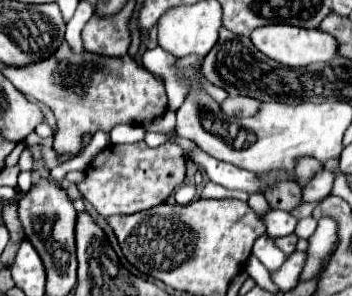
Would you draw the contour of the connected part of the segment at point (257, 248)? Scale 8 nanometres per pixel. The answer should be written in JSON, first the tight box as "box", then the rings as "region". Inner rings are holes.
{"box":[252,234,286,274],"region":[[[266,234],[256,240],[252,252],[258,256],[258,260],[266,266],[266,270],[268,270],[270,274],[276,272],[276,270],[280,270],[280,266],[282,266],[284,260],[286,260],[284,252],[282,252],[280,248],[276,248],[276,244],[274,244],[272,240],[268,240]]]}

